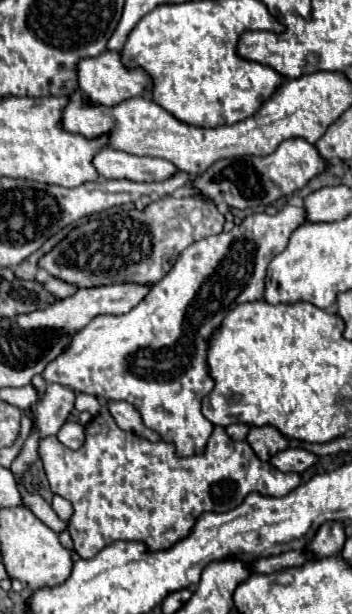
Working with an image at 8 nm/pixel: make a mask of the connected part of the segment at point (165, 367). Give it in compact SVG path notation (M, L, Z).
M287 203L275 215L253 213L235 225L229 233L211 235L193 243L177 259L165 279L153 285L149 295L137 307L125 315L99 315L77 335L73 335L69 347L65 347L65 351L57 355L49 367L45 367L41 373L43 379L47 383L61 383L63 387L69 387L77 393L103 397L107 401L127 401L139 409L145 427L157 431L163 441L175 445L179 457L203 453L213 431L213 423L201 415L201 399L213 389L213 379L209 377L205 359L207 341L223 321L225 313L235 307L235 303L263 299L265 271L271 259L287 247L289 235L305 221L305 207Z

